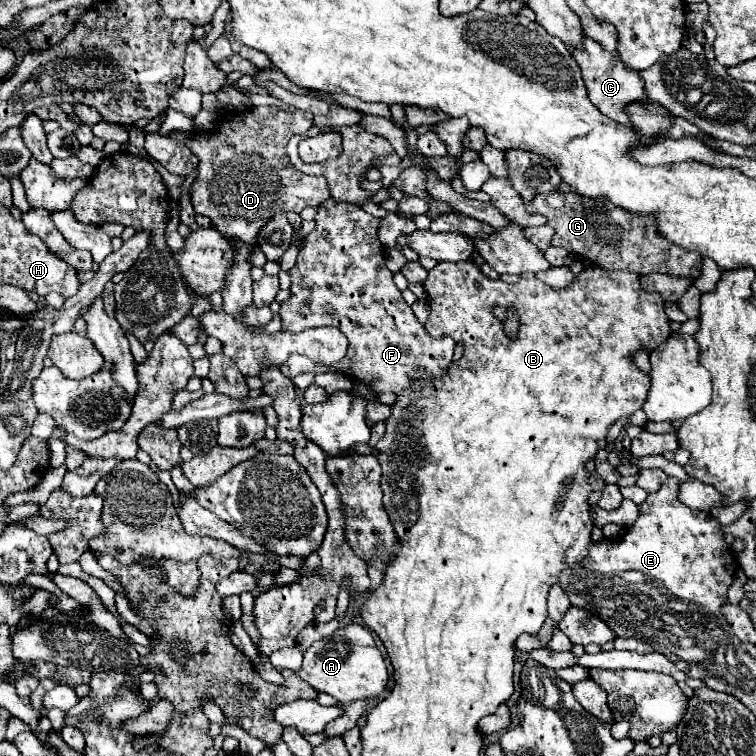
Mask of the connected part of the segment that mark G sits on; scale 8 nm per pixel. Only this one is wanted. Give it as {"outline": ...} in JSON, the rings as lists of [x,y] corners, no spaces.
{"outline":[[[550,192],[550,194],[538,194],[532,202],[526,204],[526,210],[532,214],[542,214],[548,224],[556,230],[552,238],[552,246],[562,246],[582,258],[588,258],[590,262],[606,268],[606,270],[630,270],[636,274],[652,274],[652,272],[662,272],[670,276],[690,276],[692,266],[702,264],[702,256],[698,252],[684,250],[668,240],[664,240],[658,232],[650,216],[640,216],[640,214],[630,214],[622,208],[616,208],[612,202],[602,200],[602,198],[584,198],[574,192]]]}

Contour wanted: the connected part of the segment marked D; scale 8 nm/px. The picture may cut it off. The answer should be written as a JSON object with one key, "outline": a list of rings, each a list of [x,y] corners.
{"outline":[[[254,106],[250,110],[244,112],[236,112],[230,118],[222,118],[220,124],[206,134],[196,134],[192,136],[192,140],[188,142],[192,152],[198,156],[200,164],[198,164],[198,176],[192,182],[190,188],[190,202],[194,206],[194,210],[202,216],[208,216],[212,220],[212,224],[216,226],[216,230],[224,236],[236,236],[240,238],[240,242],[236,244],[238,254],[236,254],[236,264],[232,268],[232,272],[228,272],[226,276],[226,288],[222,290],[224,296],[224,312],[228,312],[232,318],[236,318],[238,322],[242,322],[242,312],[244,308],[252,306],[252,278],[250,278],[250,248],[256,246],[256,234],[258,230],[272,218],[272,214],[276,212],[302,212],[302,208],[306,206],[320,206],[324,200],[330,198],[328,192],[328,182],[324,178],[318,176],[308,176],[308,174],[300,174],[296,168],[292,168],[290,158],[286,156],[284,146],[288,144],[288,140],[292,136],[298,134],[298,130],[308,130],[312,126],[312,114],[298,110],[296,114],[288,114],[282,112],[280,108],[274,106]]]}

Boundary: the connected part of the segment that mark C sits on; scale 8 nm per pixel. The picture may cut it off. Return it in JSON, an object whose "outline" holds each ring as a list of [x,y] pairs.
{"outline":[[[582,36],[582,48],[572,50],[572,56],[574,56],[574,60],[578,62],[578,66],[582,70],[582,78],[584,78],[584,84],[588,88],[588,96],[590,96],[592,104],[598,106],[602,110],[602,114],[610,116],[612,120],[630,126],[630,120],[624,114],[624,108],[630,102],[646,100],[642,78],[636,72],[626,70],[616,54],[604,50],[604,46],[596,44],[596,40],[590,40],[588,36]]]}

